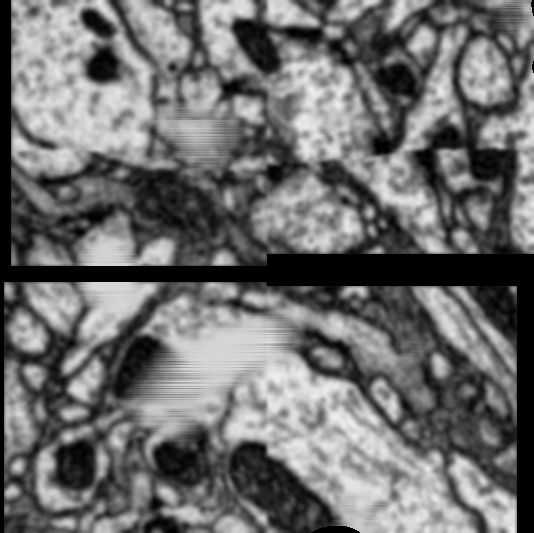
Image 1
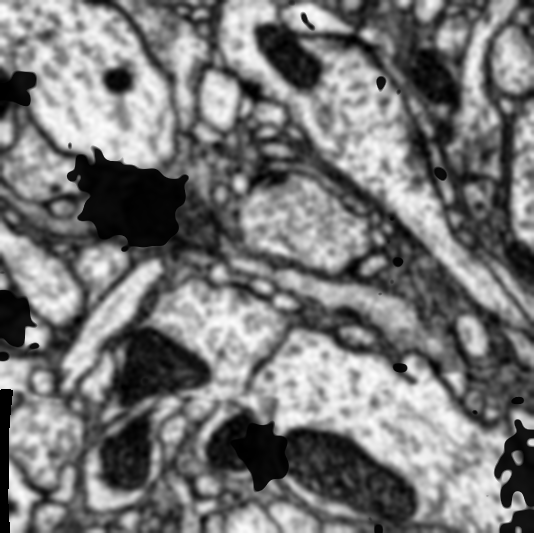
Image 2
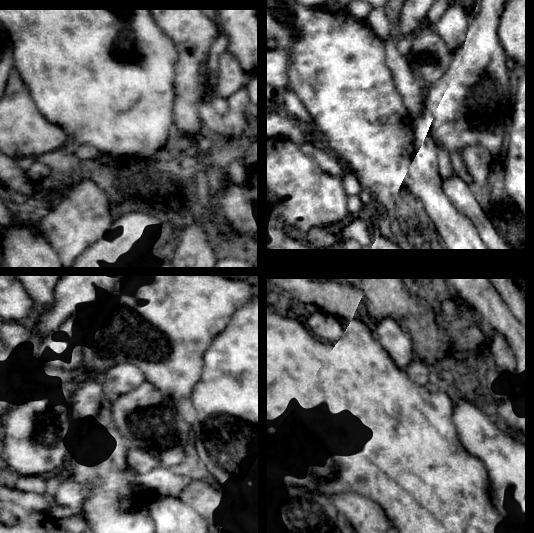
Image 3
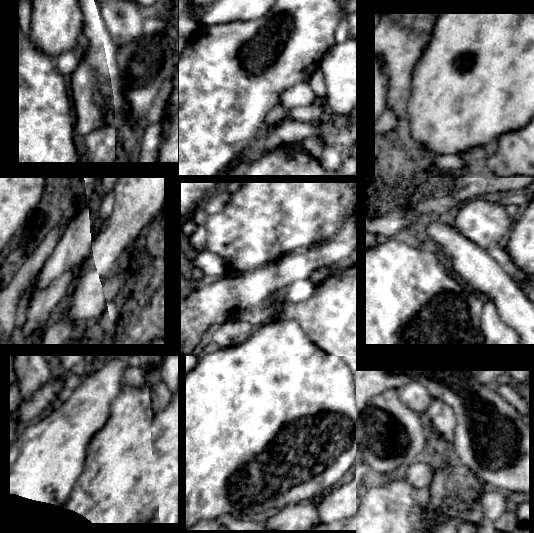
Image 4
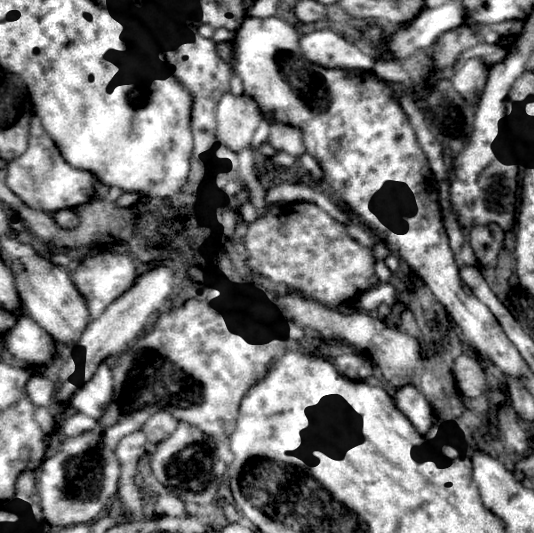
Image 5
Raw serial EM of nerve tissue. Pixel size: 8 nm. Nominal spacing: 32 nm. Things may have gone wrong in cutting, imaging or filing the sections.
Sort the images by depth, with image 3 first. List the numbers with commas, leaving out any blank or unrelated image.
3, 1, 5, 2, 4

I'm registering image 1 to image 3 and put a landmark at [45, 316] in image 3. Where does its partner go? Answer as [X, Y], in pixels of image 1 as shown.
[69, 354]

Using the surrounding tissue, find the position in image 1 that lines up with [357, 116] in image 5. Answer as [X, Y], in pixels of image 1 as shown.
[306, 75]

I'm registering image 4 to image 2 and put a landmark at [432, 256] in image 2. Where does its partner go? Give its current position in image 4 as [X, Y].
[130, 244]

